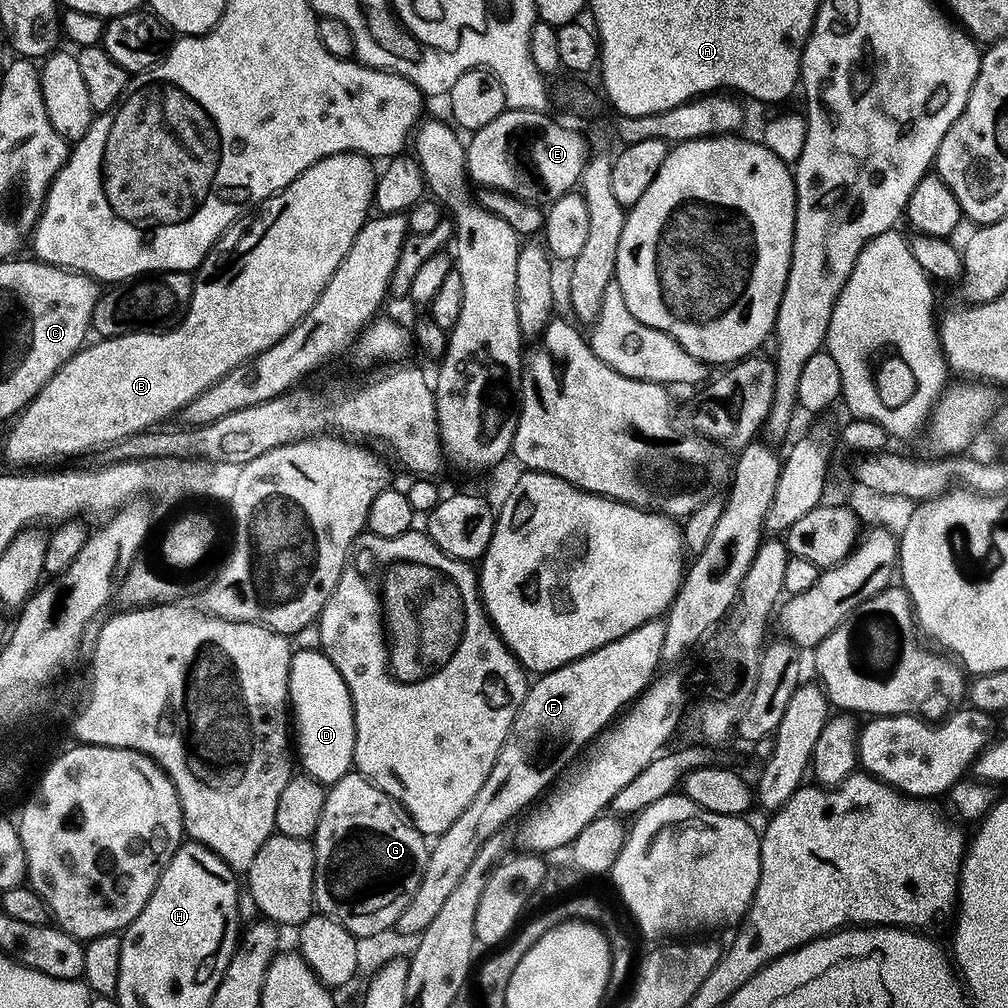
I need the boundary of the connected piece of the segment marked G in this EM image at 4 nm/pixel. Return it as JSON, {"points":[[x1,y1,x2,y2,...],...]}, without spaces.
{"points":[[349,770,339,782,327,789,314,847,314,898,319,915,329,916,334,922,346,926,352,936,359,937,396,927,399,916,410,906,410,900,422,882,430,844,406,819,395,800,391,800,377,784,371,784,359,772]]}

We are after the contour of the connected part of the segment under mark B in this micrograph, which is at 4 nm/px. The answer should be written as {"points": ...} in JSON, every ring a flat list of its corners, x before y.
{"points":[[343,152,342,154,334,154,333,156,327,156,326,158,322,158,318,162,314,162,314,166,310,166,306,169,305,172,303,172,302,174,298,174,298,178,294,178,294,182,290,182,290,186,286,186,285,188,283,188,282,191,276,193,275,196,270,197,269,200,266,200,263,204,259,205,259,207,255,209,256,217,253,218,252,225,247,224,247,219,241,218,237,220,236,223,233,224,232,227,229,228,228,231,225,232,219,240,217,240,215,246,206,253,206,255,204,256,204,260,200,264,200,267,195,269,194,277,196,276,196,285,191,285,190,288,192,294,192,301,188,303,188,311,183,313,182,319,179,321,179,323,175,325,175,327,177,326,177,328,174,329,173,332,164,333,140,332,144,330,128,330,125,331,123,334,117,334,115,336,97,339,97,344,89,343,87,346,81,348,80,351,75,352,75,354,73,354,69,358,69,360,66,361,65,364,61,366,61,368,52,375,52,377,50,378,50,382,46,382,46,386,42,386,42,390,40,391,40,393,36,395,36,397,33,398,33,400,25,406,23,412,19,413,19,415,15,417,14,423,11,425,11,427,13,426,13,428,9,430,8,437,6,437,4,440,5,458,8,459,9,462,12,464,32,464,28,466,40,466,38,464,42,463,43,460,56,460,59,458,59,456,80,456,83,454,83,452,94,451,93,453,95,453,97,450,104,449,109,444,116,444,120,440,126,439,128,436,136,435,139,432,146,432,148,429,155,429,157,426,163,425,165,423,163,422,163,420,166,419,167,416,174,415,175,417,177,413,181,411,181,409,183,409,185,406,187,406,188,403,191,402,192,399,198,398,198,396,202,394,205,390,214,386,214,384,217,383,220,379,222,379,226,373,234,370,234,368,238,367,240,364,249,363,249,361,251,361,253,357,259,355,260,352,266,351,268,348,274,346,274,344,280,339,282,339,282,337,286,335,288,331,295,327,295,325,299,323,300,319,302,319,303,316,308,311,310,311,311,307,314,306,316,302,318,302,319,295,322,294,322,292,325,290,327,283,330,282,330,278,334,277,334,272,338,270,339,264,344,258,346,258,346,254,350,250,351,244,355,240,355,236,358,234,364,222,368,220,370,216,370,211,368,211,368,207,369,210,373,207,373,196,376,193,376,181,378,177,377,169,372,169,372,164,373,161,369,159,369,157,361,156,358,152]]}

